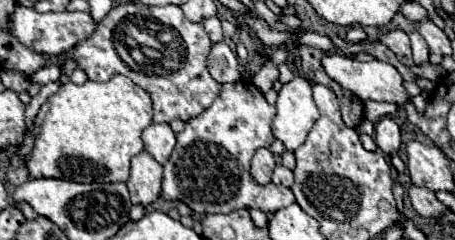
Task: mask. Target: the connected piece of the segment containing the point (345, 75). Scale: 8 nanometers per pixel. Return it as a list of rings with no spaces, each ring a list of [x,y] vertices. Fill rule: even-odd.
[[[324,55],[322,57],[322,67],[324,71],[334,79],[338,81],[344,89],[352,91],[354,95],[358,95],[362,101],[392,101],[396,103],[398,107],[402,107],[410,95],[406,93],[404,85],[402,85],[402,77],[400,73],[390,65],[390,63],[384,63],[384,61],[368,61],[368,63],[360,63],[360,61],[354,61],[354,59],[348,59],[344,55]]]

